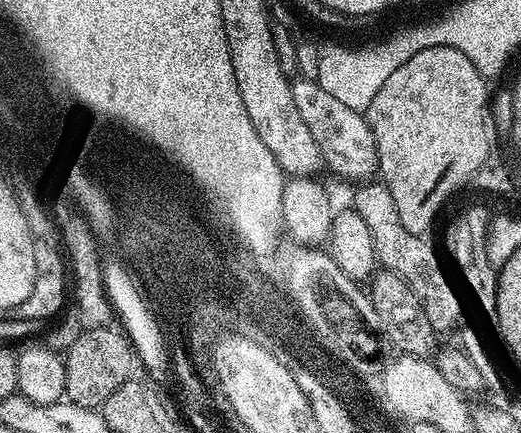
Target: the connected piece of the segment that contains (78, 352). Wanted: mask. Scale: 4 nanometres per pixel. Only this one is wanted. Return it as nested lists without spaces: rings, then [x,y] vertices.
[[[103,328],[86,331],[65,351],[66,393],[65,397],[77,404],[91,408],[102,403],[120,388],[120,384],[131,381],[130,374],[136,368],[135,350],[132,342],[121,329]]]

